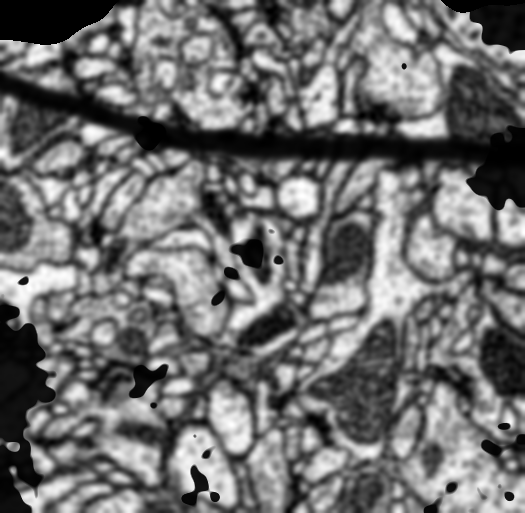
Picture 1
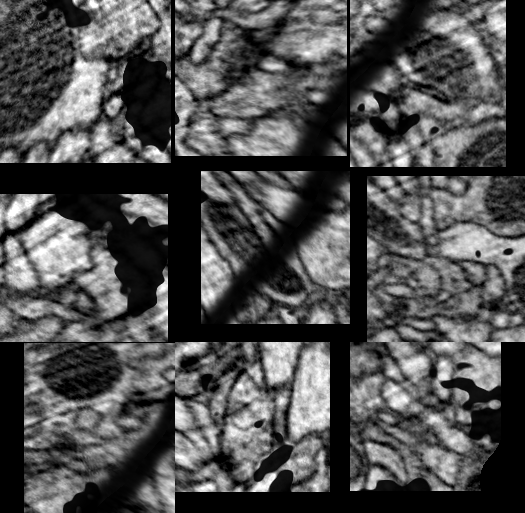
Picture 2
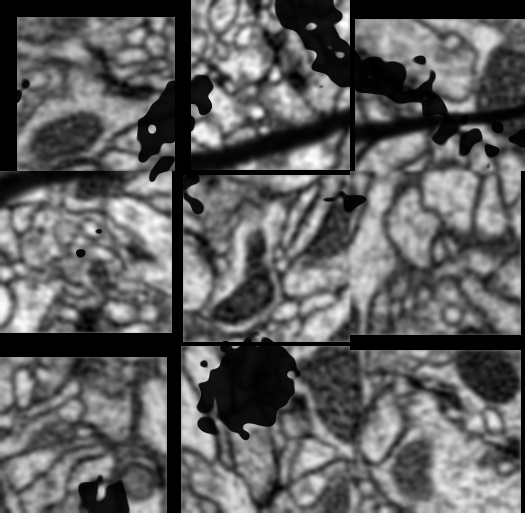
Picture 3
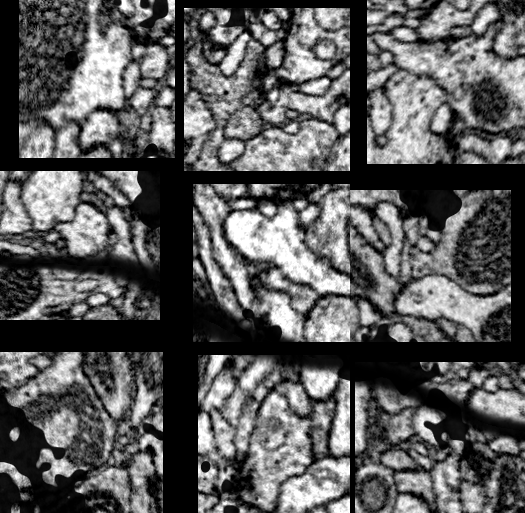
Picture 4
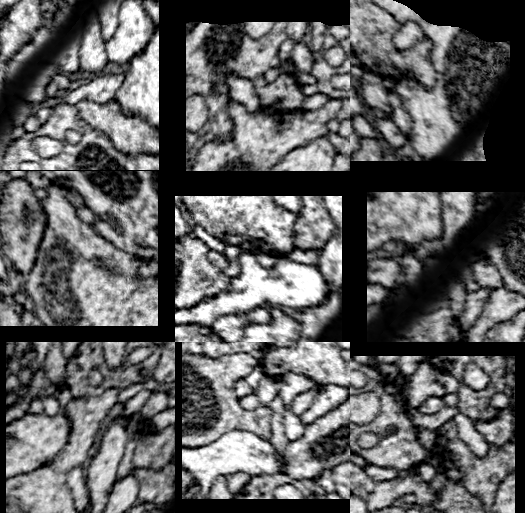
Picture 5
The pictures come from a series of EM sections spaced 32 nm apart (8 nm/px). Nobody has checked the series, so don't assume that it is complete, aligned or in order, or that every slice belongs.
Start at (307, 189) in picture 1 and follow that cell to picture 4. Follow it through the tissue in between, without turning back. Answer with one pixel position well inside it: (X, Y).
(280, 241)

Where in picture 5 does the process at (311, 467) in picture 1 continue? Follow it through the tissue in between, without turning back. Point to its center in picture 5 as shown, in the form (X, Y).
(503, 304)

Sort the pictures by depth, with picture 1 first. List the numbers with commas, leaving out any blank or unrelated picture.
1, 3, 2, 5, 4

